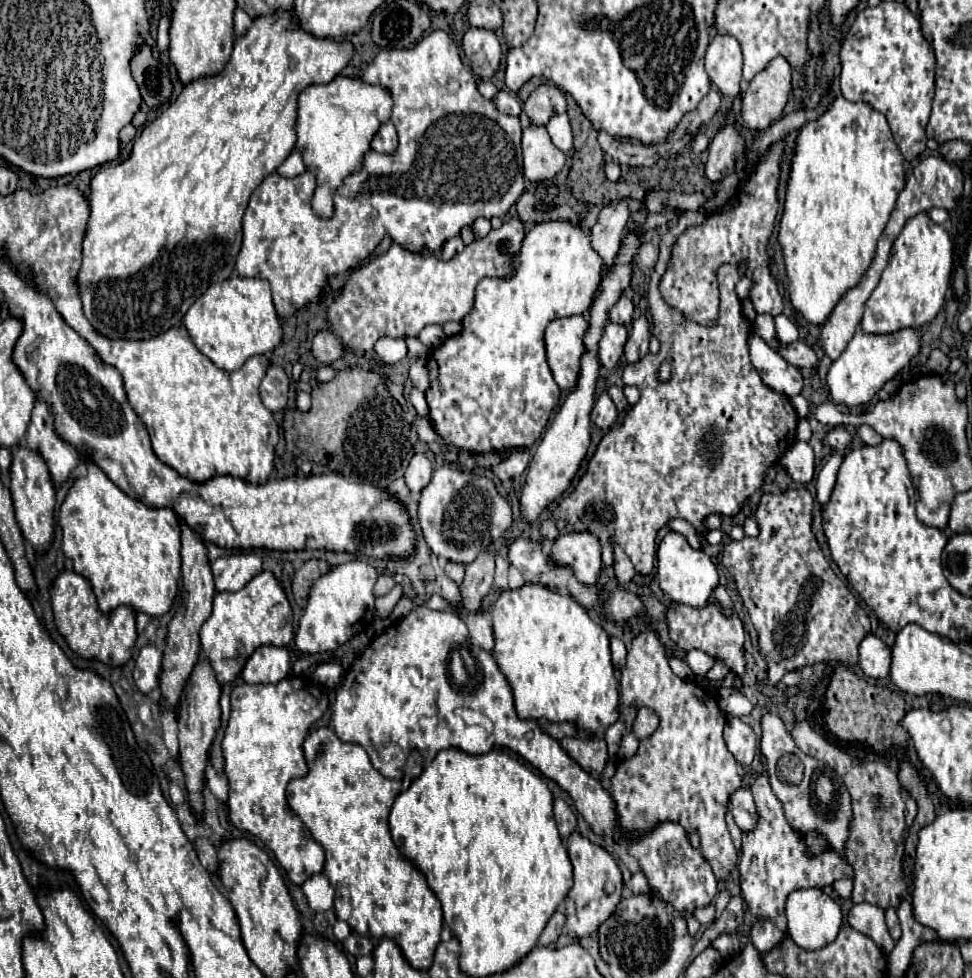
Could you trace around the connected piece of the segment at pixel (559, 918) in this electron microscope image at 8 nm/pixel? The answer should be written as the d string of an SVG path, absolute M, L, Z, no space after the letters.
M558 910L558 912L550 918L550 922L546 924L546 928L544 928L538 944L540 944L540 946L550 946L550 944L554 944L554 942L558 940L560 932L562 932L564 922L566 922L566 918L564 918L564 914Z

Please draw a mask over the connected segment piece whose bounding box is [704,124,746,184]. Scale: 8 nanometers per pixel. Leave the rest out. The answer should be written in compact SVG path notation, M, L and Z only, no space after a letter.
M726 124L724 128L718 130L718 134L714 136L708 148L708 162L704 168L704 174L710 184L722 180L734 170L734 162L738 156L738 144L740 148L746 148L746 142L738 128L734 128L732 124Z

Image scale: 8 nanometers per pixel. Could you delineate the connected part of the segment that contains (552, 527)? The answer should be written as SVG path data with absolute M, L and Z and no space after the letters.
M544 520L542 526L540 526L540 530L542 530L542 536L544 536L546 540L550 540L550 542L554 542L554 540L560 536L554 520Z

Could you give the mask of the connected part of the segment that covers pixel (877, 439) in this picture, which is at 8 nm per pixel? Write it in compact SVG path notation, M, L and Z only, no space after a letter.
M866 424L858 426L858 428L856 428L856 434L858 434L860 440L862 440L864 444L868 444L868 446L876 446L876 444L882 442L882 436L876 434L876 432L874 432L870 426L866 426Z

